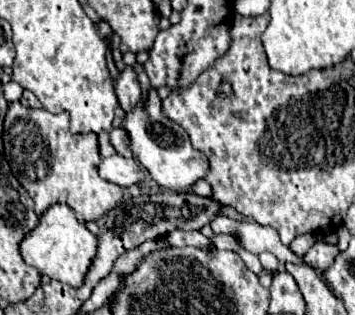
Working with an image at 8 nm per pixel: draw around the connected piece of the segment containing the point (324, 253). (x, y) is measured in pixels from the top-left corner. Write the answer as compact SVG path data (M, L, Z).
M317 241L305 255L303 255L303 261L309 265L309 267L313 267L313 269L317 269L317 271L327 271L331 265L333 265L333 261L335 261L335 257L339 255L339 249L335 247L335 245L327 245L327 243L323 243L323 241Z

